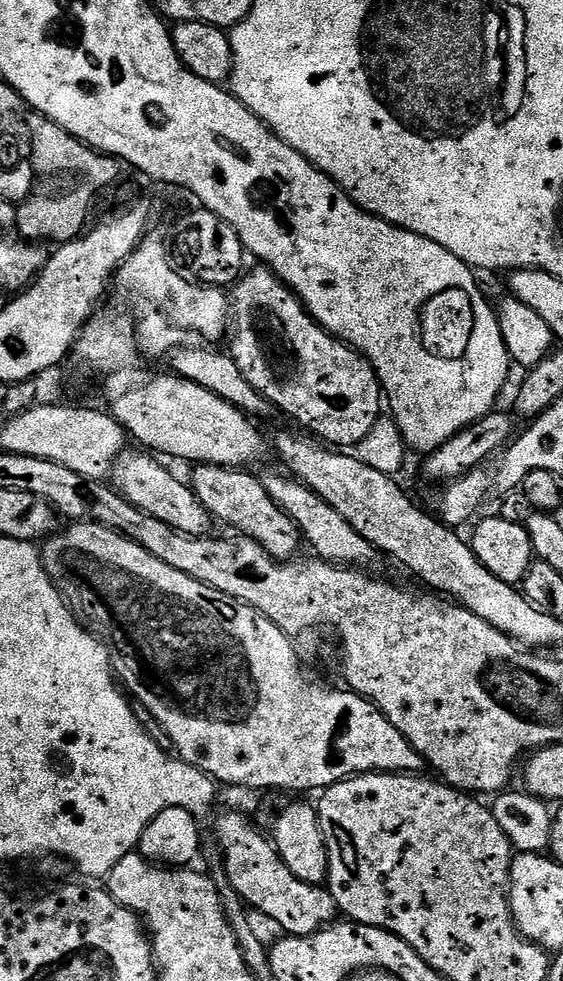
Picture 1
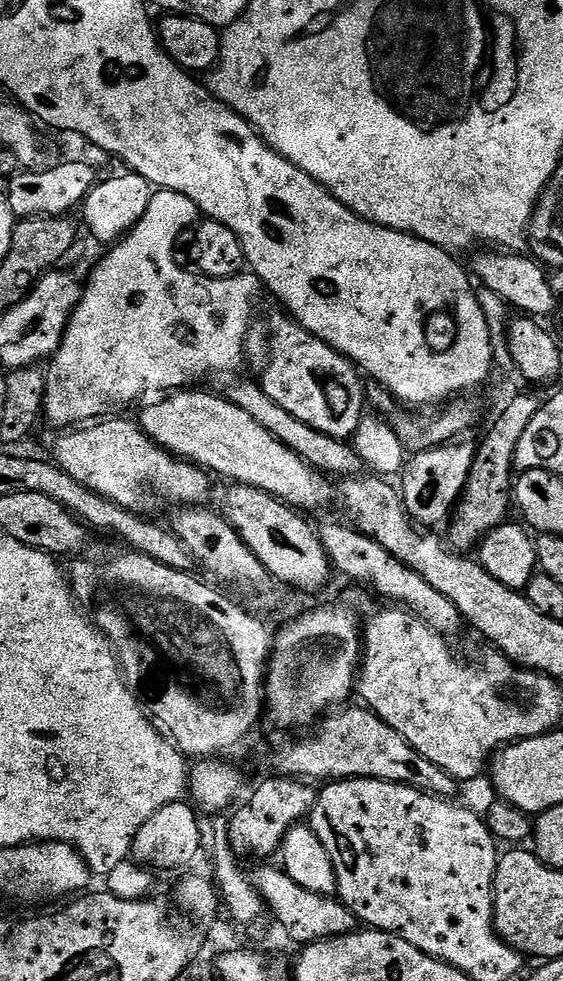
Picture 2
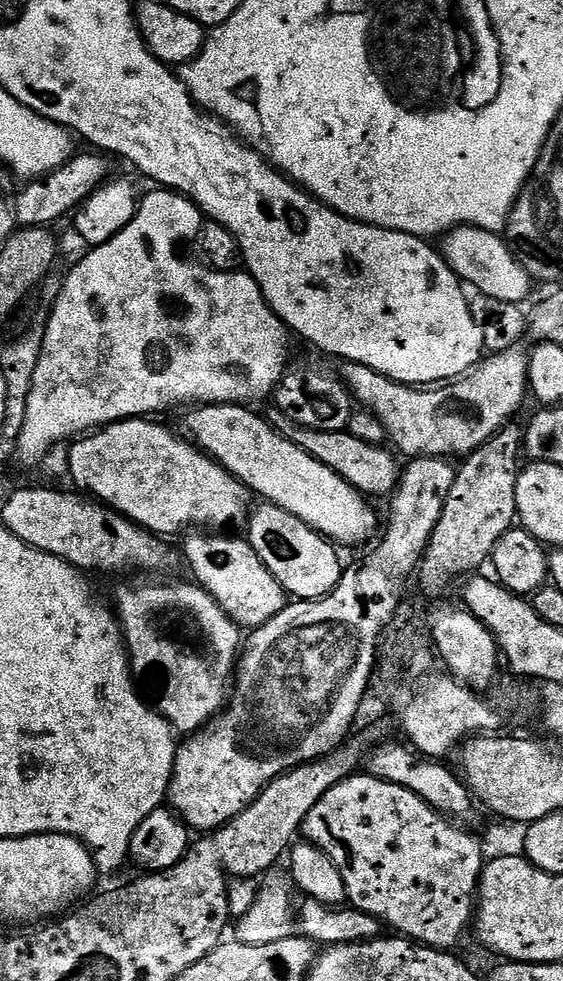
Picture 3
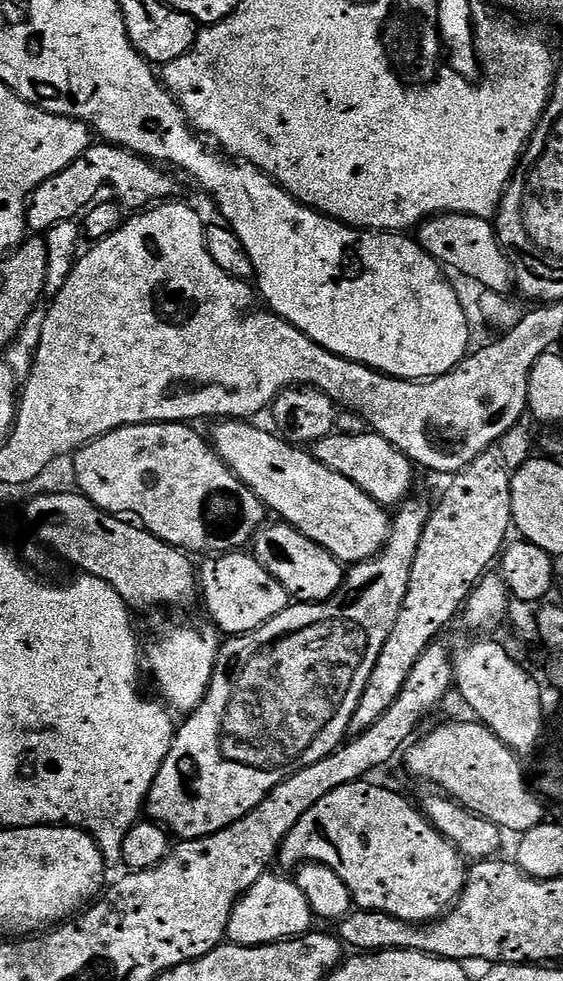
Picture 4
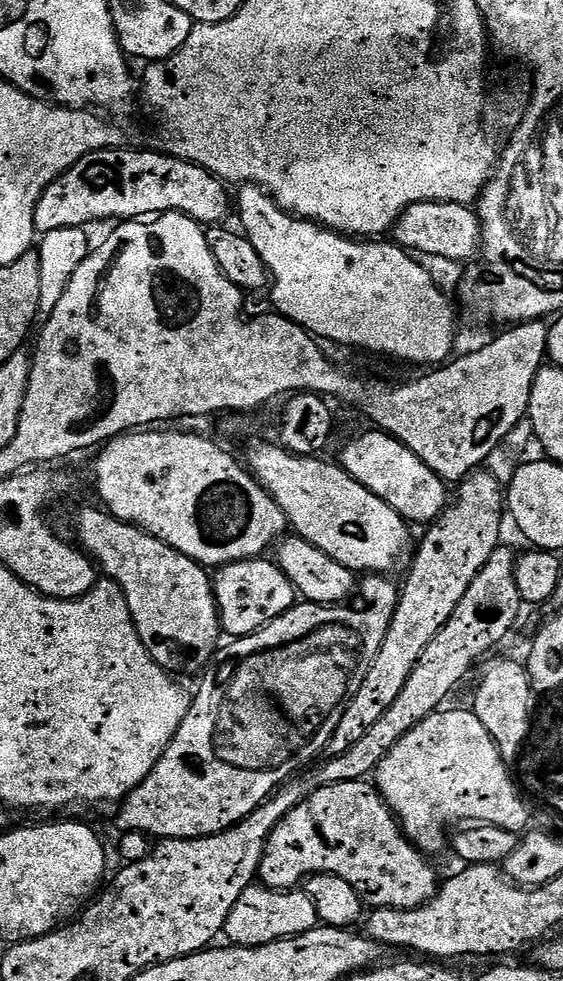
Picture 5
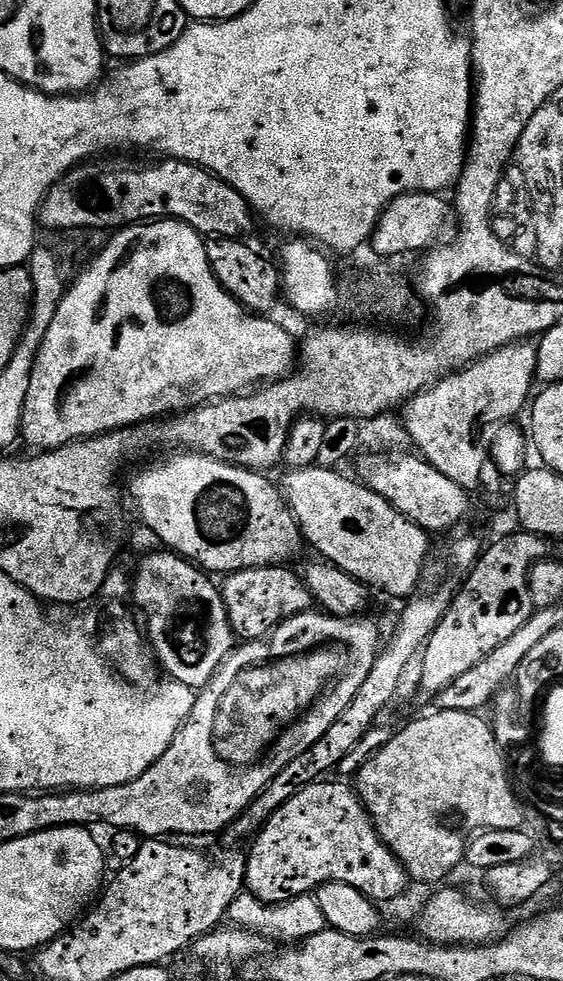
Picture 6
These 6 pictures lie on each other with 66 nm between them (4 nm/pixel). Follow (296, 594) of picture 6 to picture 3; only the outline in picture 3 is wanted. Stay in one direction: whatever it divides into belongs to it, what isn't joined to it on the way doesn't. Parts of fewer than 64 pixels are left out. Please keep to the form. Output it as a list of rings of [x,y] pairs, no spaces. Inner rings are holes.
[[[204,530],[189,531],[183,537],[184,556],[188,559],[193,574],[197,576],[193,577],[207,588],[222,611],[239,624],[241,629],[255,630],[288,607],[290,597],[278,578],[274,578],[274,574],[266,570],[262,558],[254,554],[247,539],[235,540],[232,536],[235,535],[209,534]],[[223,580],[224,584],[220,584]]]

